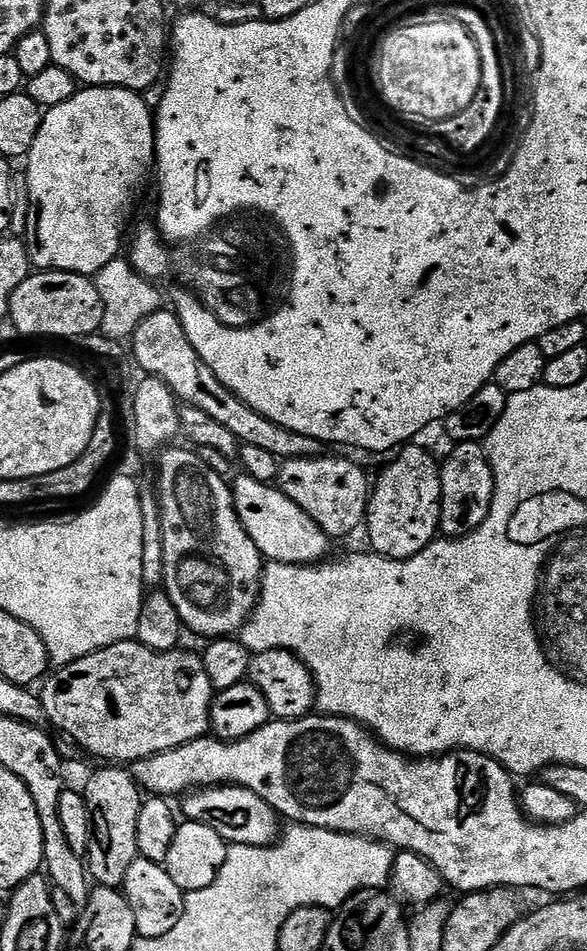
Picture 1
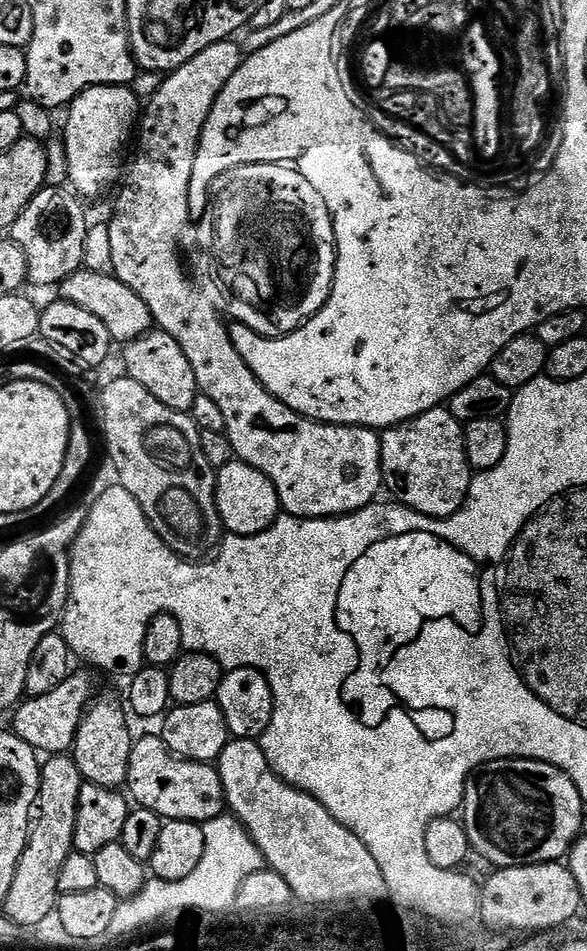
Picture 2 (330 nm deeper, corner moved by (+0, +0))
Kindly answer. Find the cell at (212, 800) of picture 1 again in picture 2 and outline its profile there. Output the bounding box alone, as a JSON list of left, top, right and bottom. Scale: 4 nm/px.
[126,735,226,821]

